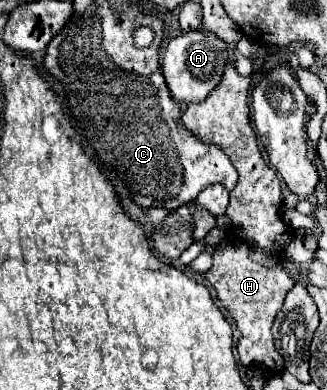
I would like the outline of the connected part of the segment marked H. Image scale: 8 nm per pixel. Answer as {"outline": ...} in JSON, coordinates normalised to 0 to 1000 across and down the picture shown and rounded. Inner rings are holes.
{"outline":[[[700,149],[670,221],[657,221],[615,267],[578,272],[560,287],[554,313],[590,349],[621,359],[627,369],[670,374],[706,405],[706,421],[731,441],[731,462],[719,472],[719,487],[706,487],[700,497],[700,528],[688,544],[706,564],[700,605],[651,646],[651,682],[621,708],[657,738],[664,764],[694,790],[725,831],[725,846],[737,851],[725,882],[737,933],[798,938],[817,954],[853,959],[865,949],[865,913],[835,887],[829,831],[841,821],[841,805],[859,795],[878,749],[933,713],[933,692],[872,662],[872,636],[896,615],[896,590],[859,554],[859,467],[841,436],[829,436],[804,410],[780,338],[761,318],[761,215],[768,200],[743,200]],[[786,636],[817,662],[841,662],[847,677],[835,687],[817,687],[774,672],[761,656]]]}

